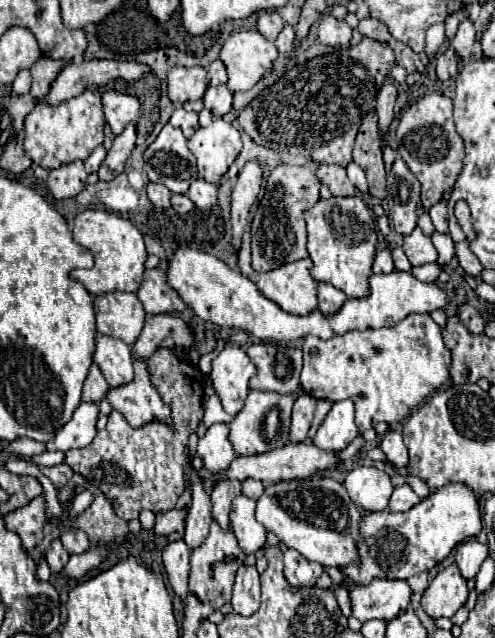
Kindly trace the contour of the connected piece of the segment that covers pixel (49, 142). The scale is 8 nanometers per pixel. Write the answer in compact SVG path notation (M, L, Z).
M85 90L83 94L69 98L57 106L39 102L25 118L25 154L45 170L53 170L65 162L85 160L95 146L103 144L103 128L105 116L101 94L97 90Z

